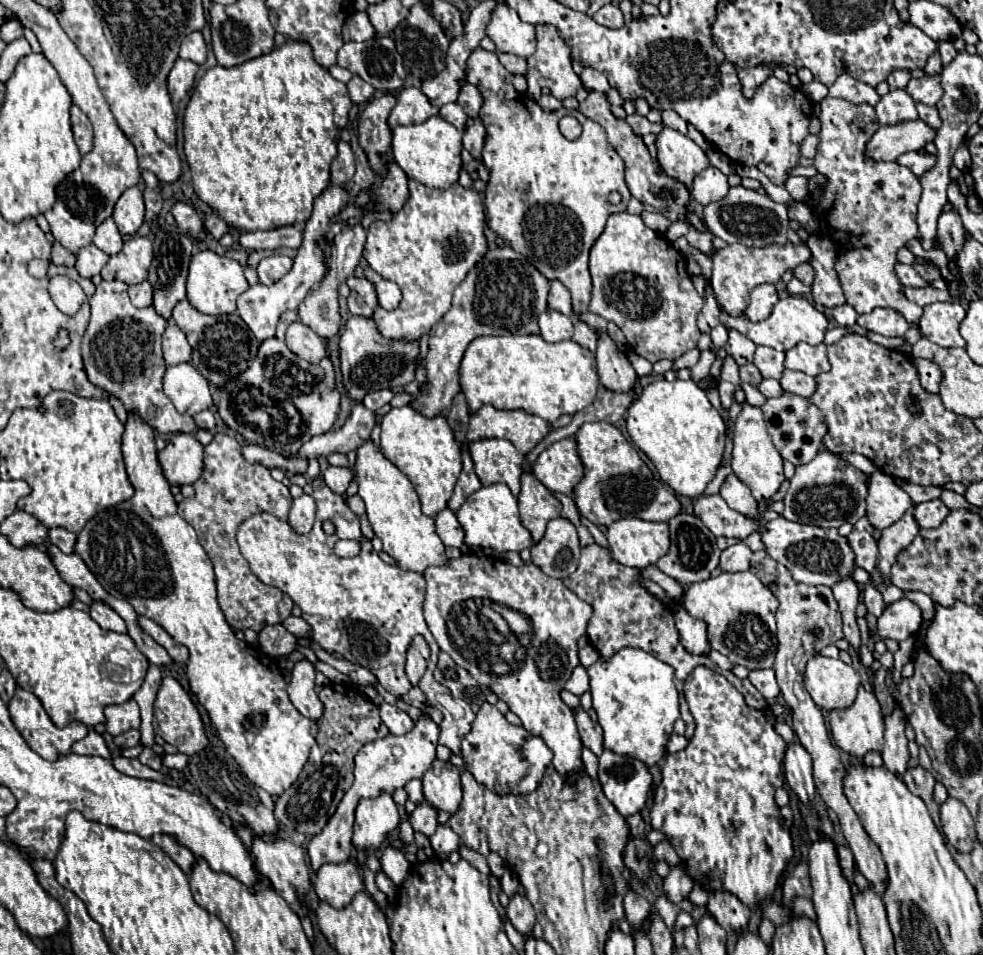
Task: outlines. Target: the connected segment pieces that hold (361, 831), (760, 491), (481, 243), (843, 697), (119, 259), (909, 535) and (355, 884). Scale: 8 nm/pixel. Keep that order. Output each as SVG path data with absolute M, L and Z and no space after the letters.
M382 792L374 800L360 800L356 808L352 844L358 850L378 848L388 838L388 834L398 828L398 824L400 814L392 800L392 794Z
M746 404L742 408L742 412L736 418L734 424L734 450L732 450L732 470L734 474L752 490L754 498L758 502L764 502L768 498L772 498L778 488L782 486L784 478L784 470L782 470L782 456L778 454L778 450L774 448L762 412L756 406Z
M410 180L408 186L412 188L410 200L390 222L372 222L364 248L364 258L368 260L370 268L378 274L388 274L386 278L392 276L392 280L402 290L402 302L398 310L390 312L390 316L372 316L378 326L378 332L388 340L398 342L414 342L420 340L424 334L430 334L432 326L446 314L446 310L450 310L454 288L466 278L470 268L474 268L476 262L482 260L482 256L488 252L488 242L484 235L486 216L480 193L464 188L458 182L452 184L448 190L428 188L416 180Z
M816 654L804 672L804 688L822 710L852 706L860 686L860 674L842 660Z
M134 236L124 242L120 254L112 256L102 270L102 278L110 280L110 274L126 284L140 284L148 278L152 262L152 242L146 236Z
M906 512L894 526L888 526L888 528L882 530L882 538L878 540L878 550L880 550L878 570L882 570L882 576L886 578L886 584L878 586L880 592L884 592L884 588L890 584L888 574L890 574L890 566L896 562L896 554L900 550L904 550L914 540L918 530L920 530L920 526L918 526L912 512Z
M354 862L326 864L316 872L314 890L322 902L334 908L344 908L352 902L354 894L364 890L364 882Z

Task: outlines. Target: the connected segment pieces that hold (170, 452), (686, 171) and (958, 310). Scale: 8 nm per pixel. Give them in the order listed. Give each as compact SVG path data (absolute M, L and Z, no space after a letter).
M174 434L168 446L158 452L158 460L170 484L192 484L204 470L204 446L194 434Z
M664 126L656 136L658 164L662 170L678 182L690 186L692 178L710 166L708 156L688 136Z
M934 302L924 306L924 316L920 318L920 332L930 342L944 348L964 348L966 342L960 336L958 328L966 316L966 310L960 304Z

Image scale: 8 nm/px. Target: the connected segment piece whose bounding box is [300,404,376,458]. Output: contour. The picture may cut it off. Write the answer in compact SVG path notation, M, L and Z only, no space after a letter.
M356 404L342 428L312 438L300 448L300 456L318 458L332 452L348 454L370 438L374 426L376 426L376 414L368 410L364 404Z

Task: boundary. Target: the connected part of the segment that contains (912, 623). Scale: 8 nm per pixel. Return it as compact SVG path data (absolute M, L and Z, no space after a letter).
M902 598L890 604L884 614L878 618L878 634L880 638L892 638L896 642L916 636L922 624L922 612L918 604Z

